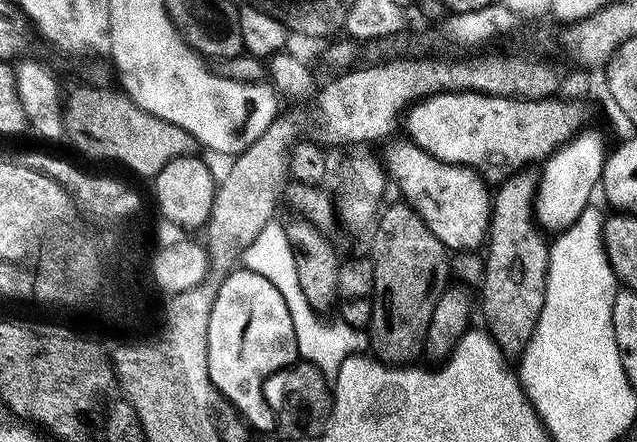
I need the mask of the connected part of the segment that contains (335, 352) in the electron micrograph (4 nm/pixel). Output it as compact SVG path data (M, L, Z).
M273 221L263 227L256 240L242 253L242 263L252 272L261 273L262 277L266 277L282 294L294 323L297 354L305 362L314 364L329 383L336 381L338 369L344 360L351 355L361 354L369 348L370 340L365 330L351 327L343 321L330 324L324 320L327 318L319 318L317 312L306 301L306 295L298 282L298 269L294 262L293 249L281 222Z

